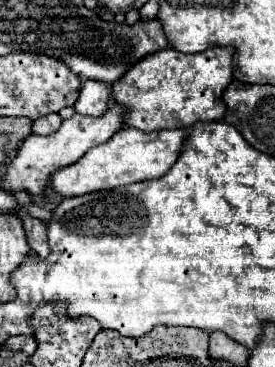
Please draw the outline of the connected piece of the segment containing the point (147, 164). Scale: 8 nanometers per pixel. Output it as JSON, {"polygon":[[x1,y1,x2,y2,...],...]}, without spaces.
{"polygon":[[122,127,110,141,96,145,90,149,82,159,74,165,68,165,52,175,52,187,56,193,64,197,78,197,102,189,116,189,122,185,130,185,136,181,158,179,170,171,170,167,180,157,182,145,186,141,186,129,168,129,168,131,154,131,142,133,140,129]]}

